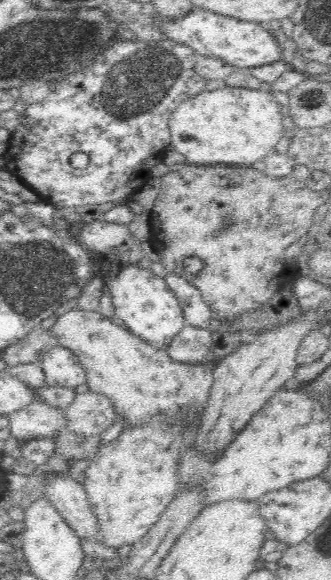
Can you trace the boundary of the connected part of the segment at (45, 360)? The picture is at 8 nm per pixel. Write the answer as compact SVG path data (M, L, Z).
M57 345L39 361L47 386L75 388L86 383L86 372L79 357L73 351Z

